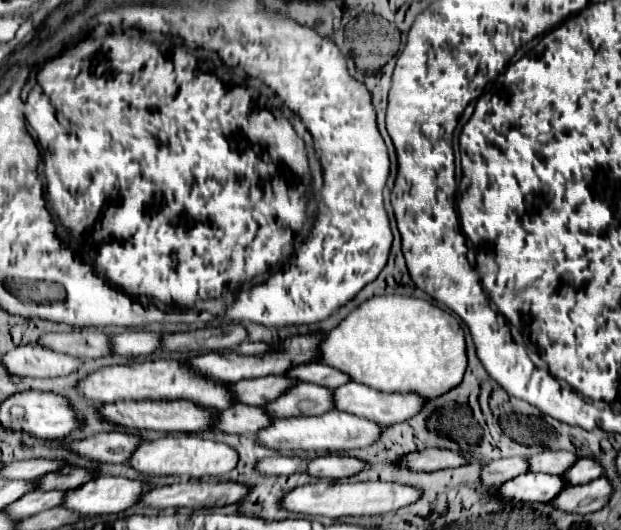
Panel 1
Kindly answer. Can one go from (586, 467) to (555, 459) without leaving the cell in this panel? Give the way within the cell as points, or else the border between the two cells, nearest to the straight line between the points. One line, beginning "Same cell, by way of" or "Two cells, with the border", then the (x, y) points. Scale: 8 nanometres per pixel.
Two cells, with the border (564, 475), (571, 468), (571, 465), (574, 465), (575, 461), (579, 460), (579, 457)

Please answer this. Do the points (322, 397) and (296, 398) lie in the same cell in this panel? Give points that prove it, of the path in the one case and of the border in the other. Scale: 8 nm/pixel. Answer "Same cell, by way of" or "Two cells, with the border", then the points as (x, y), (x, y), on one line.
Same cell, by way of (309, 392)

